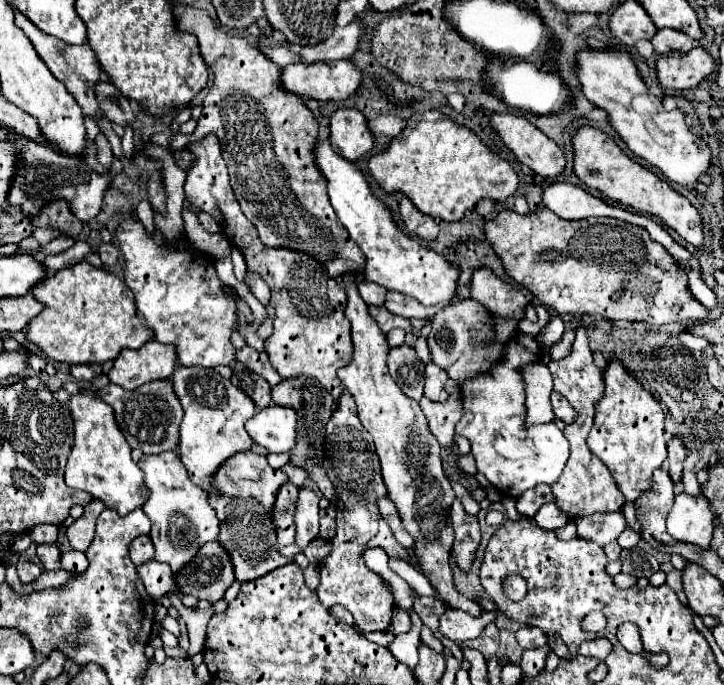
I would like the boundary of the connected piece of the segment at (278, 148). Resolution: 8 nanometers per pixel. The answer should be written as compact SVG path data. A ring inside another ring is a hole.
M175 1L173 13L177 17L177 27L183 31L191 31L199 39L201 57L213 71L213 85L203 101L203 115L199 119L197 129L191 135L171 135L169 149L177 151L185 147L187 141L199 141L203 139L203 135L215 133L231 175L231 187L235 191L235 197L239 199L245 217L257 227L259 237L267 247L289 247L295 251L305 251L317 257L327 267L331 277L341 277L347 271L363 273L363 253L359 251L359 245L351 241L347 229L339 223L327 197L327 181L313 161L317 121L313 113L303 105L301 97L287 95L287 91L279 87L281 69L243 37L229 35L223 29L215 29L213 21L205 11Z

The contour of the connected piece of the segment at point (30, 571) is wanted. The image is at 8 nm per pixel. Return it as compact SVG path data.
M19 557L19 561L17 561L15 567L17 567L17 571L19 571L19 579L21 579L23 583L33 583L33 581L41 575L41 567L35 565L33 561L25 559L25 557Z

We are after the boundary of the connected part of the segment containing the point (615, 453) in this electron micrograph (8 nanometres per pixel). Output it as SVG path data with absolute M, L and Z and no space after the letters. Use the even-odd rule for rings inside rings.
M619 359L609 361L603 371L603 381L605 393L603 399L595 403L595 423L589 431L587 445L611 471L623 497L633 501L641 495L641 491L651 489L653 469L661 467L667 459L667 445L663 437L665 413L659 401L649 391L645 391L641 383L637 383L637 379L623 363L619 363ZM611 383L615 385L611 387ZM621 385L639 385L639 391L619 391Z

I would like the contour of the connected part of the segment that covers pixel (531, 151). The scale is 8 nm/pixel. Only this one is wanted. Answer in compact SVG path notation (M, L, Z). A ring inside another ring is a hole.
M493 115L491 125L521 163L545 179L555 179L565 169L561 147L519 115Z

